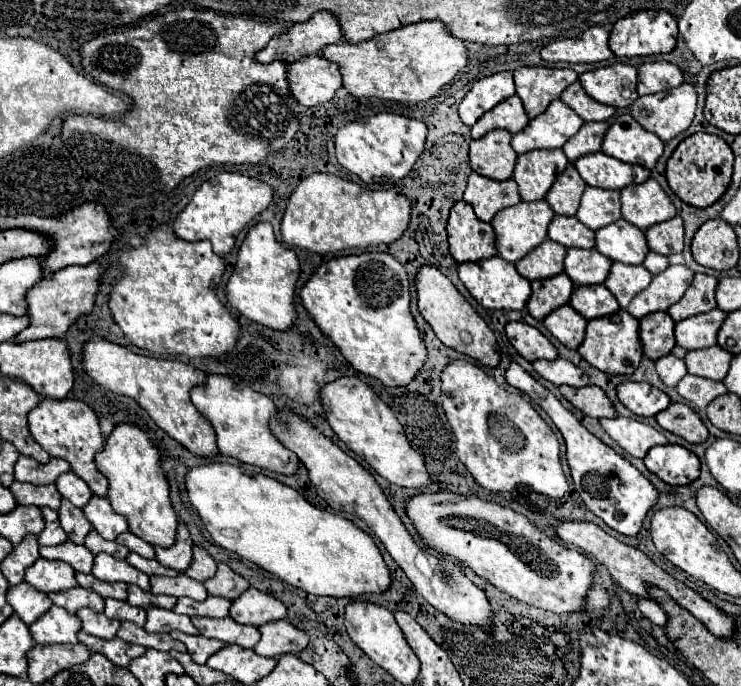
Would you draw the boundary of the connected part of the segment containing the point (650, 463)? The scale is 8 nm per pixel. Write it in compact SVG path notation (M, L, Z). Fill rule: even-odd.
M678 444L654 446L646 454L644 464L660 480L672 486L686 486L700 476L698 456Z

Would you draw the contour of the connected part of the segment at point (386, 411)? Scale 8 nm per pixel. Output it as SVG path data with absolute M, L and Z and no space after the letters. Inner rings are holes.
M338 378L320 390L320 402L326 410L326 420L336 436L360 456L376 474L386 478L390 484L402 488L426 488L430 474L424 466L424 458L410 446L402 424L394 412L380 400L380 396L364 384L360 378Z

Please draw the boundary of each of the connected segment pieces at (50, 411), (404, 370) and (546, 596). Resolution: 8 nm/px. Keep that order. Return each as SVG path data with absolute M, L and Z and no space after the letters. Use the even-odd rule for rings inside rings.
M42 398L42 402L34 410L30 410L30 414L28 414L28 428L34 436L34 440L50 456L64 458L66 462L70 462L72 472L76 476L80 476L90 486L90 490L94 494L106 496L108 480L94 464L94 456L104 446L104 438L102 438L102 432L100 432L98 416L88 404L84 404L82 400L72 400L72 398L64 398L64 400Z
M366 252L334 258L312 274L300 296L304 308L310 312L320 330L332 338L342 356L358 372L380 380L384 386L408 386L426 364L426 346L410 312L410 278L394 256L384 252Z
M438 492L410 498L406 502L406 514L428 546L458 558L480 578L512 598L556 614L584 610L596 564L580 550L558 544L512 508L478 496Z

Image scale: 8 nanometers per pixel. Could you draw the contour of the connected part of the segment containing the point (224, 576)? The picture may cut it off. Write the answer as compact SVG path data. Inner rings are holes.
M222 562L218 564L216 576L206 580L204 586L210 596L224 596L228 600L238 598L242 592L246 592L250 588L250 584L240 574L236 574L230 566L226 566Z

